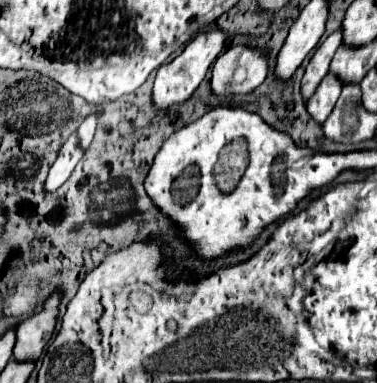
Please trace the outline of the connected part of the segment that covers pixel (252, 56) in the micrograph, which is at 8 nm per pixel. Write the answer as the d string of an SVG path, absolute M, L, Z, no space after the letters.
M233 46L221 54L213 66L211 92L215 96L233 96L253 92L267 76L265 52L249 46Z

